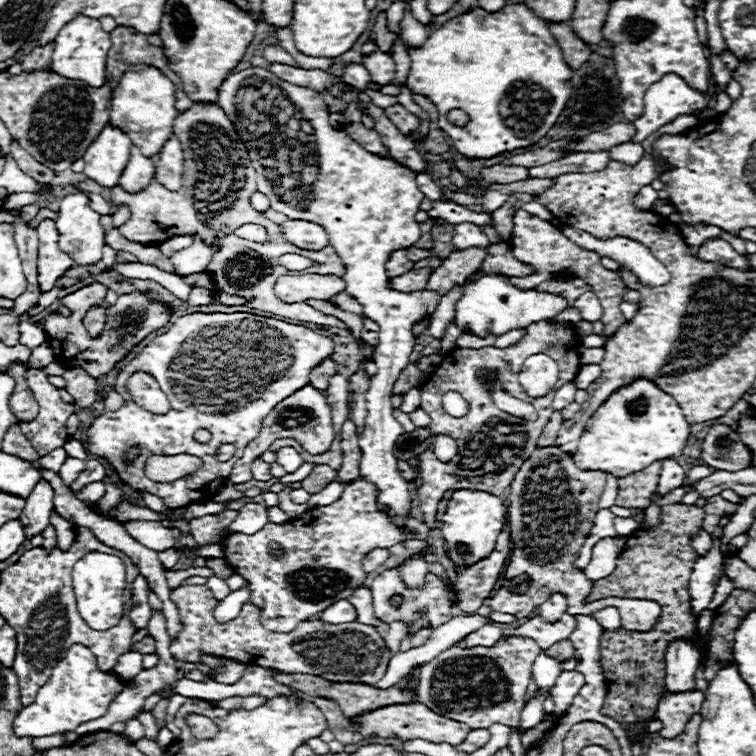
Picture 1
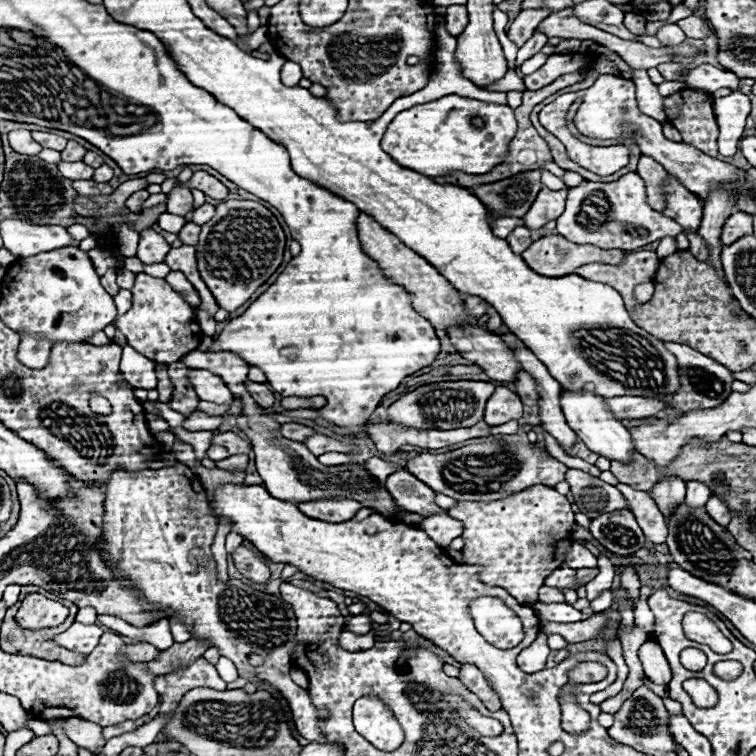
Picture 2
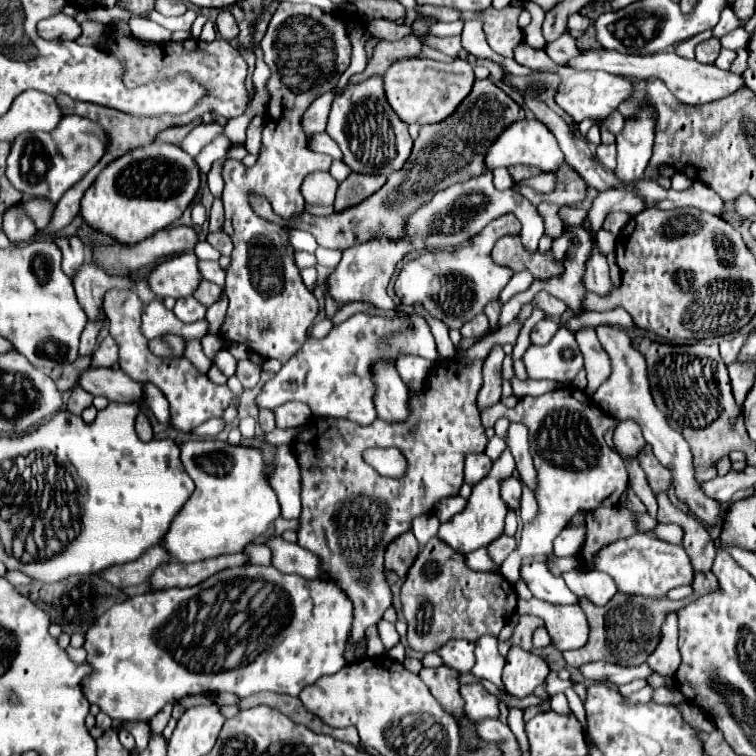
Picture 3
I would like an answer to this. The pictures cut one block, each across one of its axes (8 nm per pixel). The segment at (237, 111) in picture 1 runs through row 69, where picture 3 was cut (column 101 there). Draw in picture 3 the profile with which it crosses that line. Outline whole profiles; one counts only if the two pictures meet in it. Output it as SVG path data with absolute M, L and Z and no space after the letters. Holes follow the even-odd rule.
M170 226L134 246L108 246L94 248L94 262L100 262L108 272L120 274L124 270L136 270L152 264L156 258L194 252L198 234L192 226Z

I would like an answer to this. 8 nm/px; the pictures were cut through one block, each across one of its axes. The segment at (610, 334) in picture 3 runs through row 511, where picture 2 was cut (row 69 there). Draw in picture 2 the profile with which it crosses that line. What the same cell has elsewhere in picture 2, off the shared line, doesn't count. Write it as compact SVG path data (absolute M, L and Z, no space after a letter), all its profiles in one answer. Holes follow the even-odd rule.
M700 64L692 70L688 70L688 74L682 78L682 82L688 84L688 88L714 92L718 88L736 90L740 78L728 70L720 70L720 68L714 68L710 64Z

